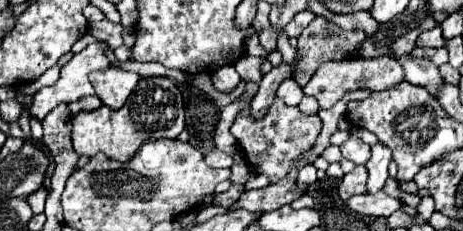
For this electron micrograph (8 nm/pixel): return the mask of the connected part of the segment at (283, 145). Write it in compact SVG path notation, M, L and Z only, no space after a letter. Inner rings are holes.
M274 99L266 117L260 121L250 119L248 107L242 109L232 125L232 135L238 141L238 145L244 149L248 163L254 165L252 169L256 173L268 175L270 183L276 183L290 173L292 161L314 145L320 129L322 129L322 121L318 115L304 115L298 107L290 107L284 105L280 99Z

